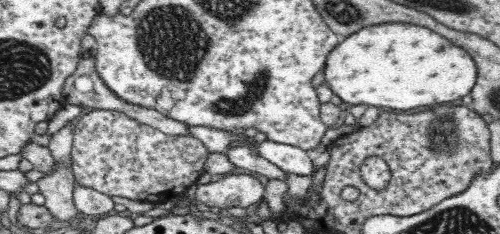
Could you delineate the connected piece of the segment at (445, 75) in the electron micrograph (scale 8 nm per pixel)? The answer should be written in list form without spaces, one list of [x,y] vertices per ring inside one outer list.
[[[382,23],[359,29],[330,51],[324,66],[326,83],[344,103],[366,103],[390,109],[414,109],[460,99],[471,93],[478,77],[476,62],[462,47],[456,47],[446,37],[440,37],[426,27],[408,23]]]

